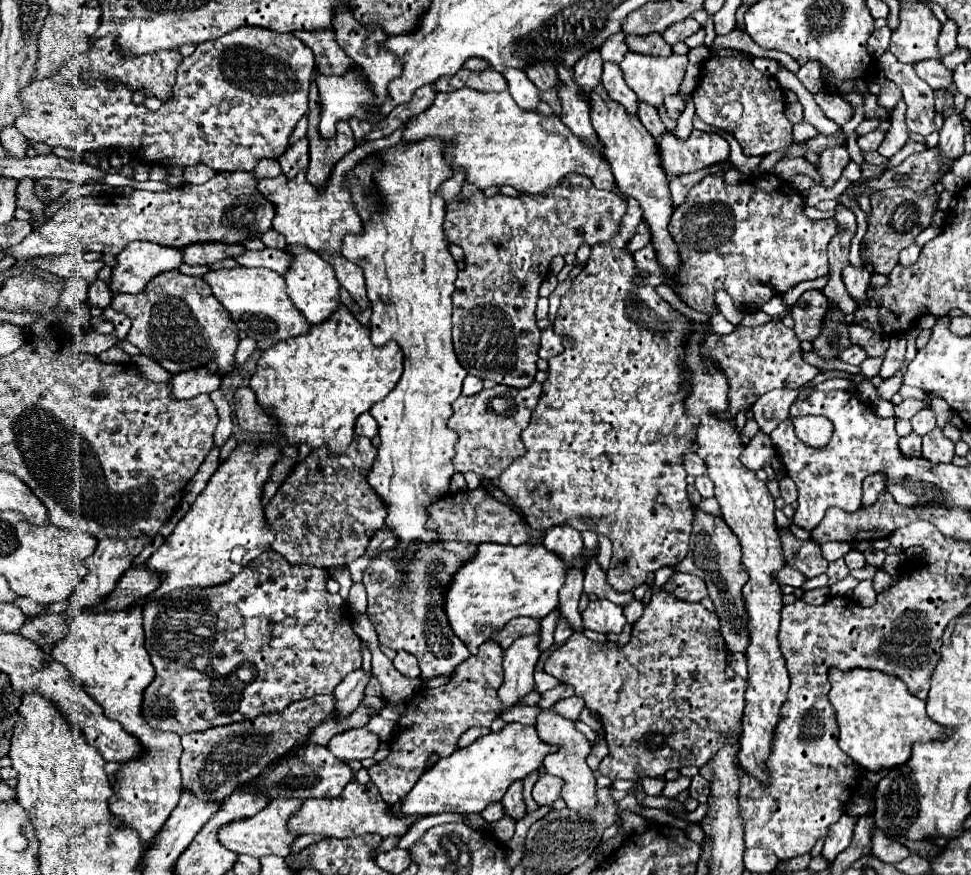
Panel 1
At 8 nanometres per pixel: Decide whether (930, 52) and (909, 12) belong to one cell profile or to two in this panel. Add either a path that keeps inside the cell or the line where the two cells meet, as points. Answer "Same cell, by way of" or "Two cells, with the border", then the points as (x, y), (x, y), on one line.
Same cell, by way of (927, 31)

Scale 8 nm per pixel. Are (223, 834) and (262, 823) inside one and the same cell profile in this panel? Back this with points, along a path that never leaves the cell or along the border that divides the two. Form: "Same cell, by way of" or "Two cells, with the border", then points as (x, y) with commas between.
Same cell, by way of (245, 828)

